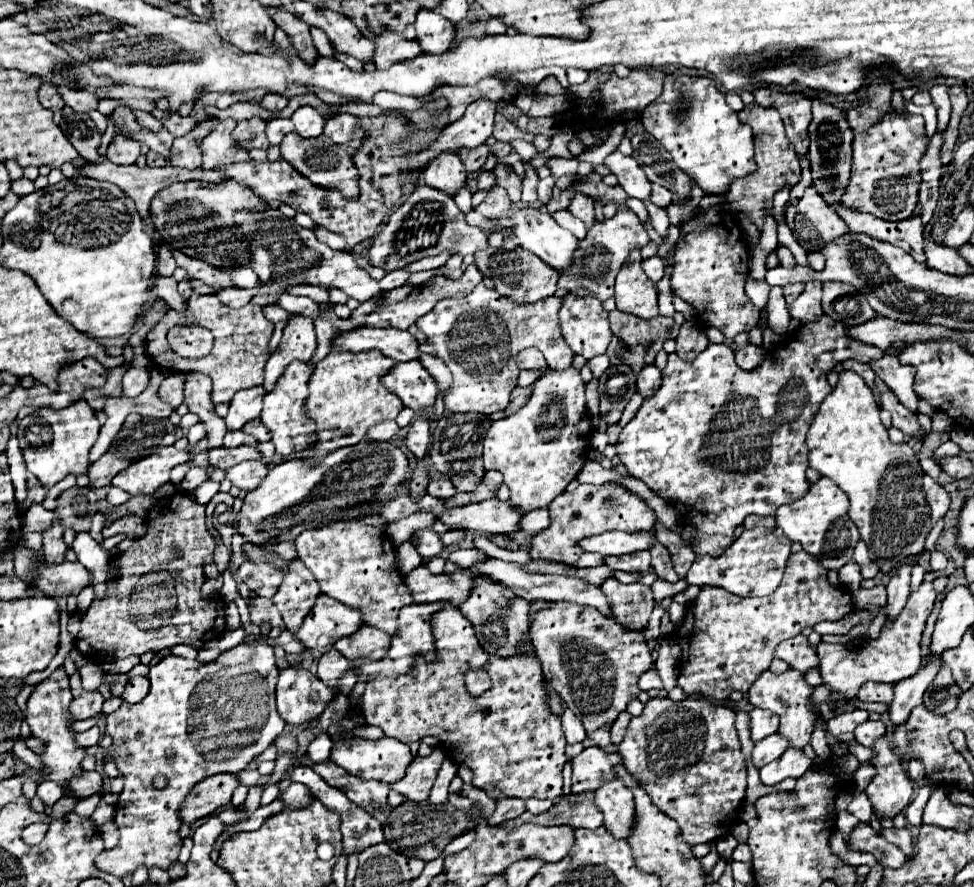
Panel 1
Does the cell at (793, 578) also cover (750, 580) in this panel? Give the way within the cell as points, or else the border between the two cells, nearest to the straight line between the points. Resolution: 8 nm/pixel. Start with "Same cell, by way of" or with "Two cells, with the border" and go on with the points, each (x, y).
Two cells, with the border (701, 587), (706, 585), (718, 586), (728, 590), (731, 594), (736, 594), (743, 598), (770, 596), (782, 582), (787, 560), (792, 553)

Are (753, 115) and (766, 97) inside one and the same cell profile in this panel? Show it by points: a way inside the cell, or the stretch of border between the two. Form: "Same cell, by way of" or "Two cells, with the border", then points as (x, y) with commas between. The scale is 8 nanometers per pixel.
Two cells, with the border (755, 103), (759, 104), (759, 106), (775, 107), (779, 111), (788, 141), (791, 142), (792, 149), (795, 149), (799, 157)

